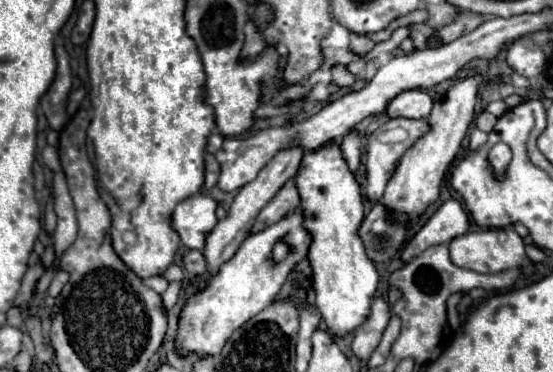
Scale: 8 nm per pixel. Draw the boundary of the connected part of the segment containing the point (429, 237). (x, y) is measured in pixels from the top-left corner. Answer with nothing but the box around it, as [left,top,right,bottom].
[401,199,469,261]

